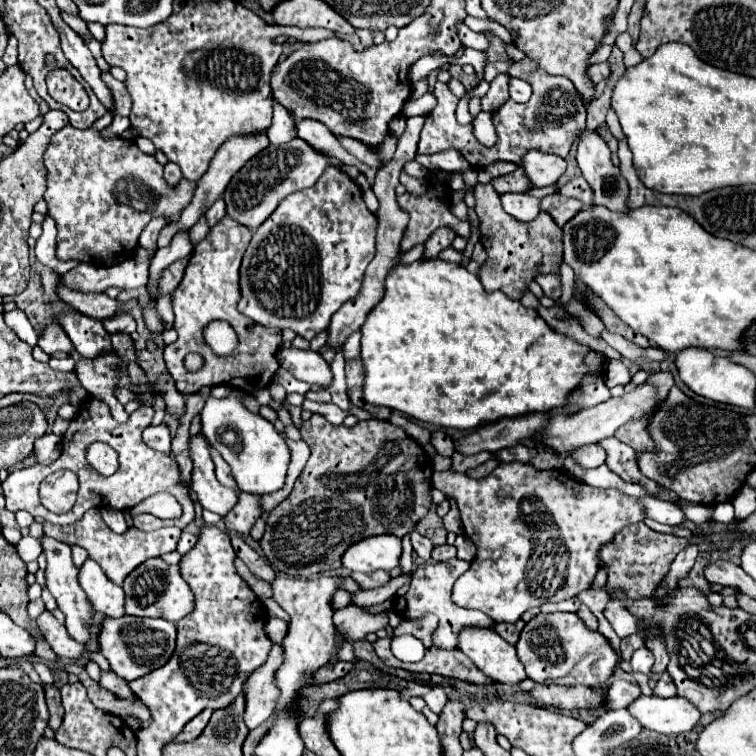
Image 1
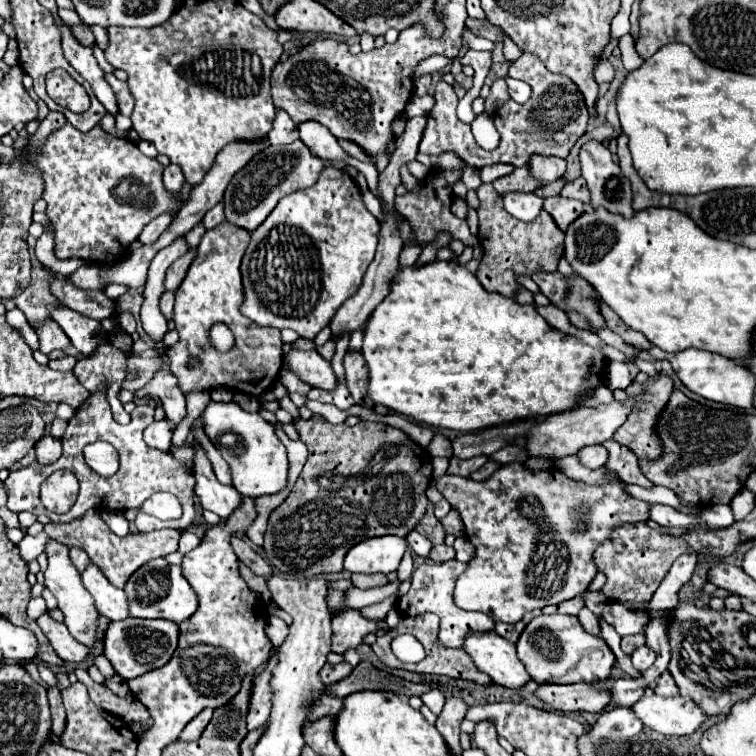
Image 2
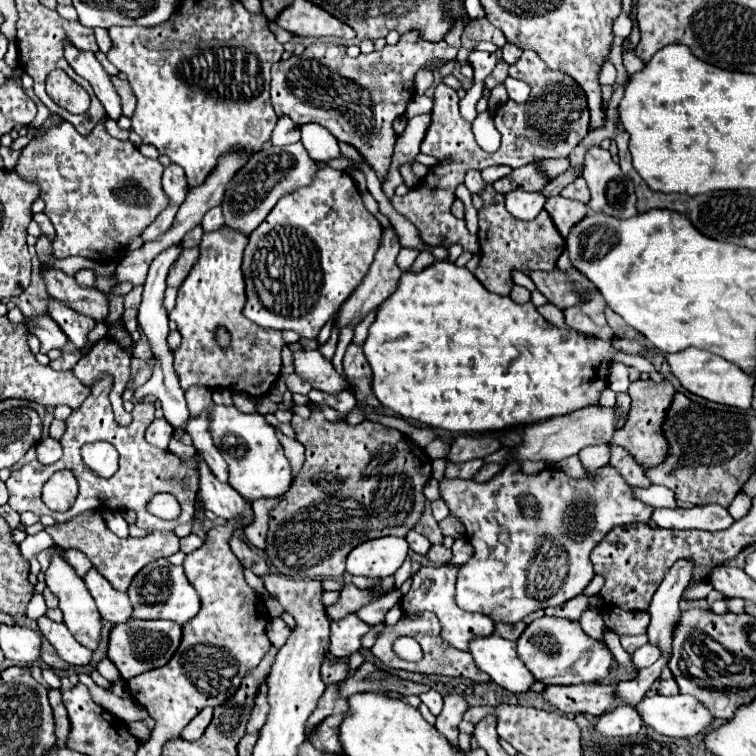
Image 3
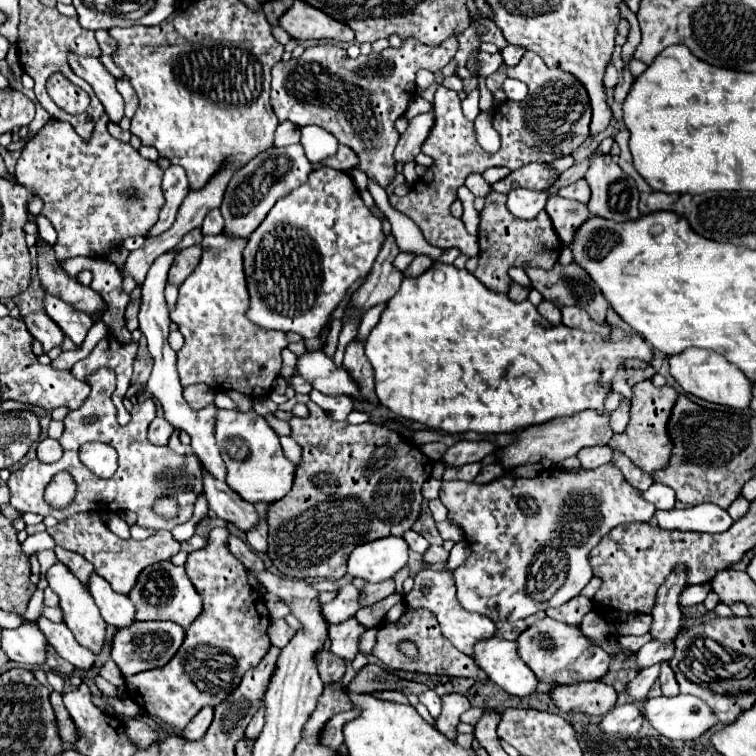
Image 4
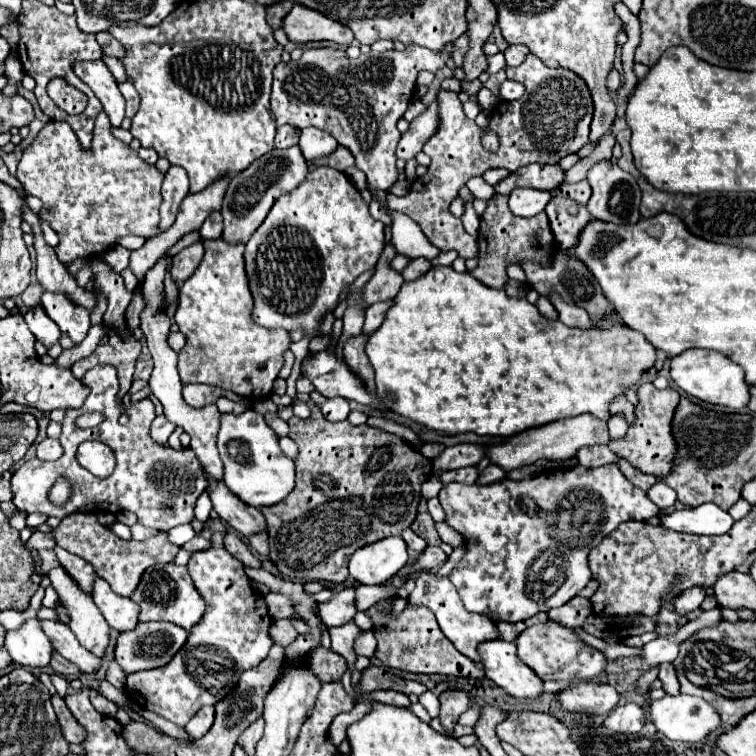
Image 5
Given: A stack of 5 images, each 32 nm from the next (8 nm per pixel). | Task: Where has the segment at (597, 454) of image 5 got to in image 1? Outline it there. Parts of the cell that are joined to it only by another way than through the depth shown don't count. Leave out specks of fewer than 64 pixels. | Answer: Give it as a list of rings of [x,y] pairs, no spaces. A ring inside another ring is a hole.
[[[586,444],[584,448],[576,448],[576,452],[570,452],[570,456],[582,468],[598,468],[606,462],[606,452],[598,444]]]

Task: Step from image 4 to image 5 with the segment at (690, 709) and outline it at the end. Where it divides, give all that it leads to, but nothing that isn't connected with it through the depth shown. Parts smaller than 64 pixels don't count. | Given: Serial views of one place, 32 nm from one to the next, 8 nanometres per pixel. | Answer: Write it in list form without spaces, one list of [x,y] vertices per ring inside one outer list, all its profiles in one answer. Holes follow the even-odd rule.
[[[664,696],[660,700],[650,700],[646,710],[656,730],[670,740],[700,742],[720,726],[716,710],[698,696]]]

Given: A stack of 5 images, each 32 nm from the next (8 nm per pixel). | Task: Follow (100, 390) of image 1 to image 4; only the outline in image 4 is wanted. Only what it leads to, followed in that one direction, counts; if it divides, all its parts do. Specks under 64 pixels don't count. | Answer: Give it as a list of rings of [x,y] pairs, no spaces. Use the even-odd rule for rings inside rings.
[[[106,336],[96,344],[96,348],[90,352],[88,358],[76,362],[72,368],[72,374],[82,382],[86,382],[86,378],[92,376],[92,372],[98,372],[100,368],[112,368],[112,372],[116,374],[116,392],[112,394],[112,402],[116,406],[118,424],[130,422],[130,412],[126,412],[126,408],[122,406],[122,400],[130,386],[132,362],[134,362],[136,350],[138,350],[136,342],[130,342],[124,346],[116,342],[112,336]]]

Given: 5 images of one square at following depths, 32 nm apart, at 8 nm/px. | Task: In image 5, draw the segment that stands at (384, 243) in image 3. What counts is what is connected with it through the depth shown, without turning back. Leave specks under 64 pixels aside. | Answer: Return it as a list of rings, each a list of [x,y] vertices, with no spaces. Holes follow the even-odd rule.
[[[388,242],[388,244],[384,246],[382,254],[380,254],[380,260],[378,260],[376,266],[374,266],[372,278],[370,278],[370,280],[366,282],[366,286],[362,288],[362,300],[364,300],[366,306],[372,306],[372,304],[376,304],[376,302],[392,300],[392,298],[398,294],[404,278],[402,278],[400,272],[396,272],[396,270],[390,266],[390,262],[392,262],[394,256],[396,256],[396,248],[394,248],[392,242]]]

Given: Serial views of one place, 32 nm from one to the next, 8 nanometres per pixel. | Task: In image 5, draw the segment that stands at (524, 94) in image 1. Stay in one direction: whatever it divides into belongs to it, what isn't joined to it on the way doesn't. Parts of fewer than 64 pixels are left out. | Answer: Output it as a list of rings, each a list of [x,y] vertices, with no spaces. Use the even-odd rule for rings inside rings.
[[[506,80],[500,86],[500,94],[504,100],[520,100],[524,96],[524,92],[526,92],[526,88],[516,80]]]

